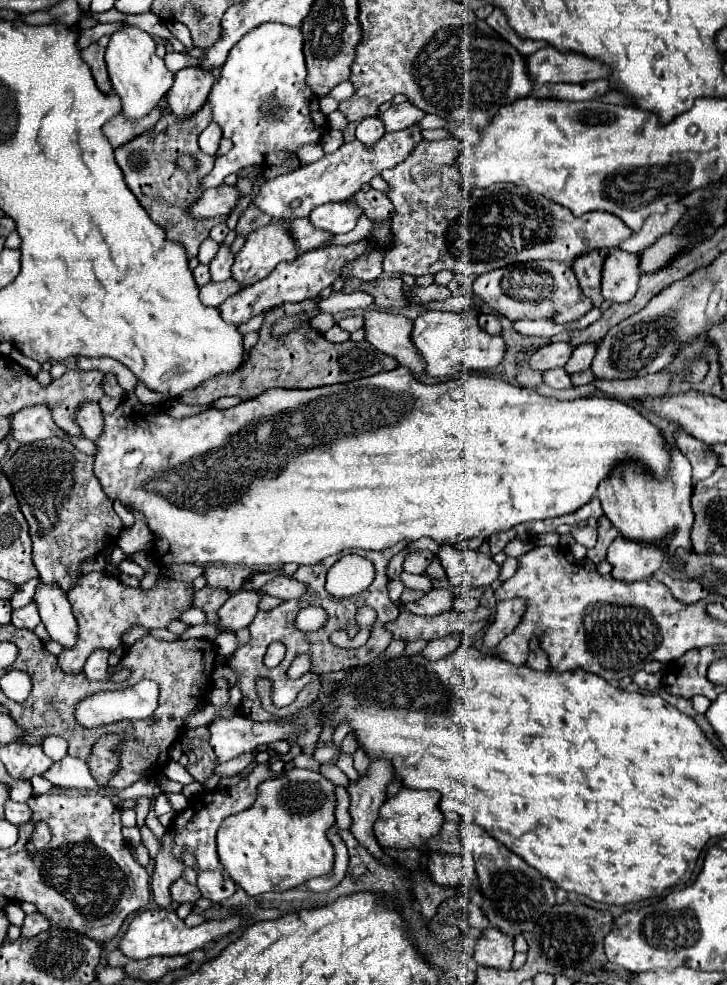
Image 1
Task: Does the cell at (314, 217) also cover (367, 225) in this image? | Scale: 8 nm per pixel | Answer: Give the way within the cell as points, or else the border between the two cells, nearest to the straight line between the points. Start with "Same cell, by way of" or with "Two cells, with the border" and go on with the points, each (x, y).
Two cells, with the border (335, 236), (351, 232), (351, 230), (355, 228), (359, 216), (364, 215)

